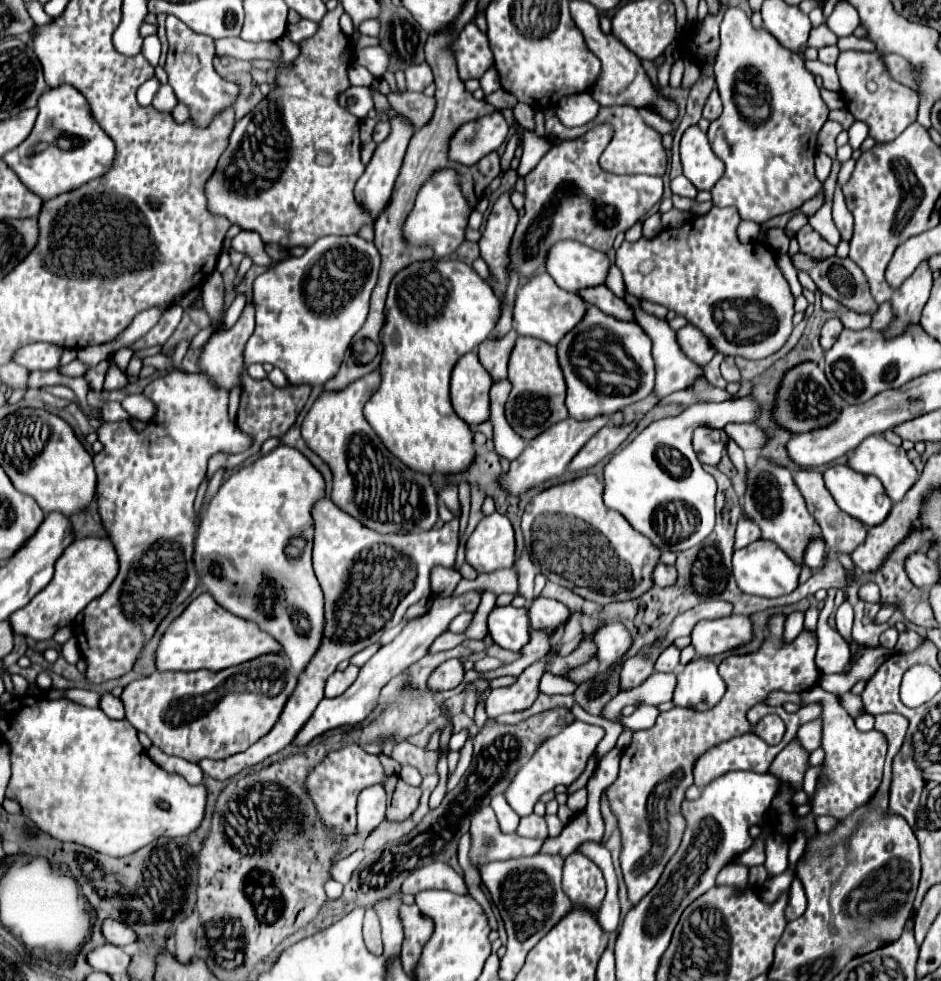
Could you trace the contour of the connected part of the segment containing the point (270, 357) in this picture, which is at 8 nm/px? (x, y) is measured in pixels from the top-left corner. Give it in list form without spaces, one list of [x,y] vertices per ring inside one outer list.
[[[324,236],[312,244],[302,258],[288,256],[254,280],[252,302],[256,308],[256,330],[244,348],[244,364],[272,364],[284,372],[290,384],[322,386],[332,378],[344,358],[352,336],[368,316],[370,294],[378,280],[380,254],[372,242],[360,236]]]

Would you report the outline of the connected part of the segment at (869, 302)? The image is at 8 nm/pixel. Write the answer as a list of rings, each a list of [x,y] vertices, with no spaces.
[[[798,252],[794,258],[792,258],[794,266],[798,270],[806,270],[812,280],[816,282],[818,290],[828,294],[832,300],[840,302],[842,306],[854,310],[854,312],[860,312],[860,314],[874,314],[878,310],[878,304],[874,302],[872,294],[870,294],[870,288],[868,288],[868,280],[864,276],[864,272],[850,260],[850,258],[838,258],[838,256],[832,256],[828,260],[822,260],[822,262],[814,262],[812,258],[808,258],[806,254]]]

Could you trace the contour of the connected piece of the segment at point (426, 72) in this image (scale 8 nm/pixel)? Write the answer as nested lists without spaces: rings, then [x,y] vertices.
[[[426,62],[410,66],[406,70],[406,90],[408,92],[422,92],[428,84],[432,84],[432,70]]]

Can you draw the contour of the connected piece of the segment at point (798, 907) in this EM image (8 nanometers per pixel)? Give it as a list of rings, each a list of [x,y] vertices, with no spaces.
[[[794,878],[792,886],[790,886],[790,904],[786,906],[786,916],[788,920],[794,920],[798,918],[800,914],[806,912],[806,894],[804,894],[804,888],[802,888],[802,882],[798,878]]]

